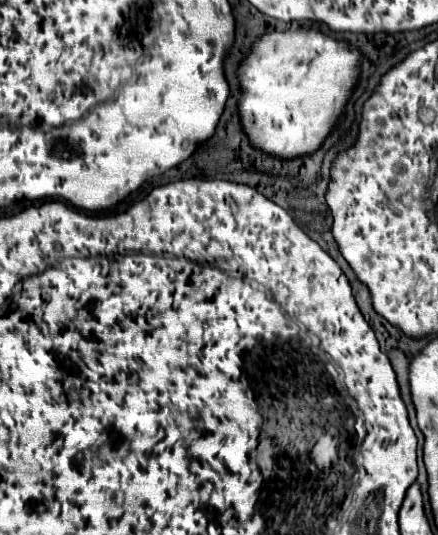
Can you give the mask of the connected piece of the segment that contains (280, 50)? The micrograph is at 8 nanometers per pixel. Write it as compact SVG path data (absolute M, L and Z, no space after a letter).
M299 28L261 36L239 68L239 84L243 90L243 98L239 100L239 112L249 140L253 142L253 146L281 158L297 158L315 152L321 146L323 138L329 134L331 124L335 124L339 114L343 112L345 102L357 82L357 74L359 52L347 50L347 44L335 42L333 38L319 34L313 28Z

